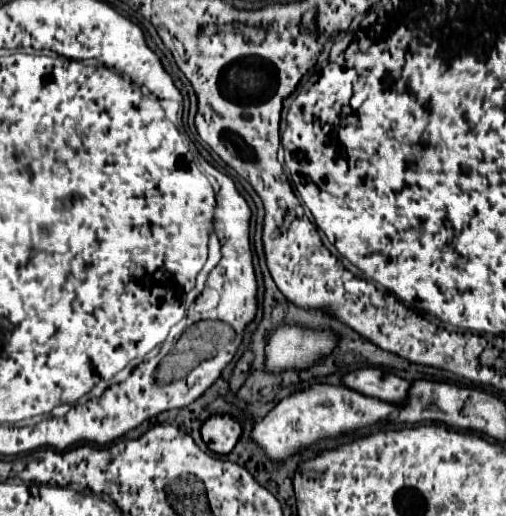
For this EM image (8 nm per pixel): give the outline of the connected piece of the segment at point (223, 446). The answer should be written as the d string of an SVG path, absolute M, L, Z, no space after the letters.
M211 416L201 426L201 438L215 454L229 454L241 436L241 426L229 416Z

